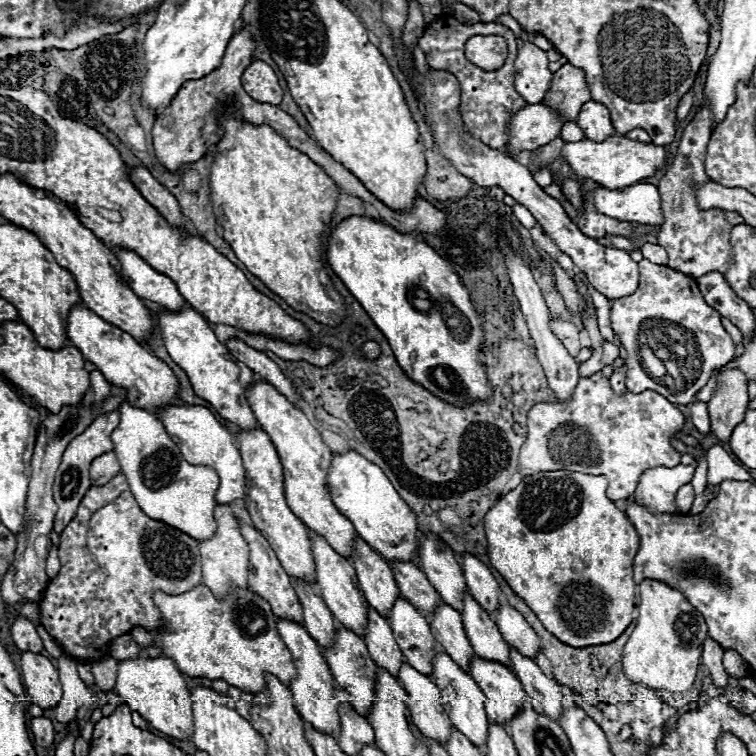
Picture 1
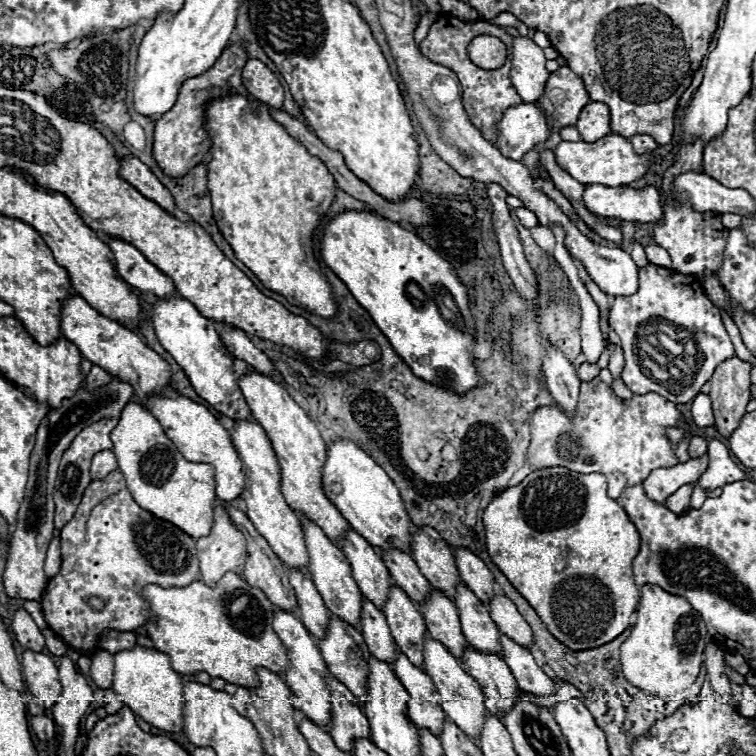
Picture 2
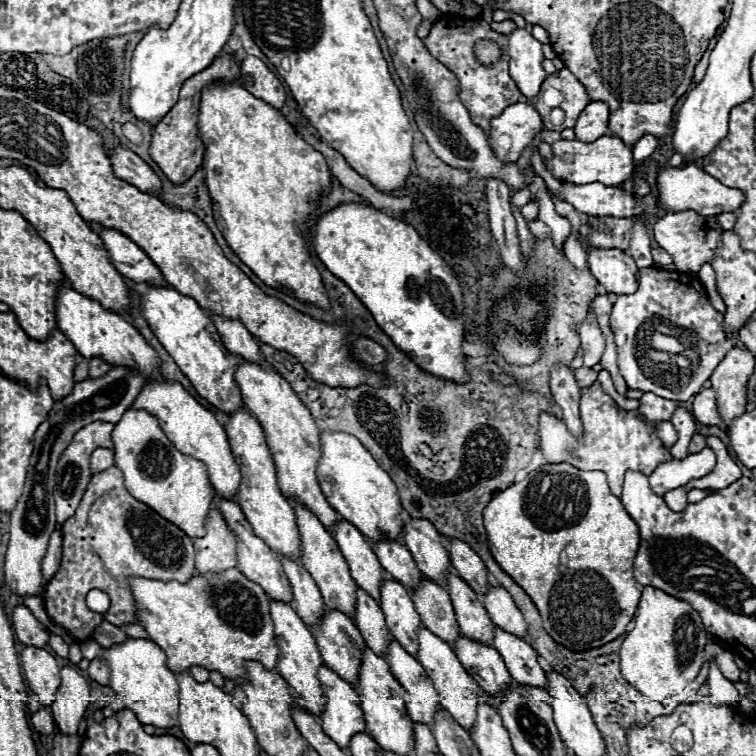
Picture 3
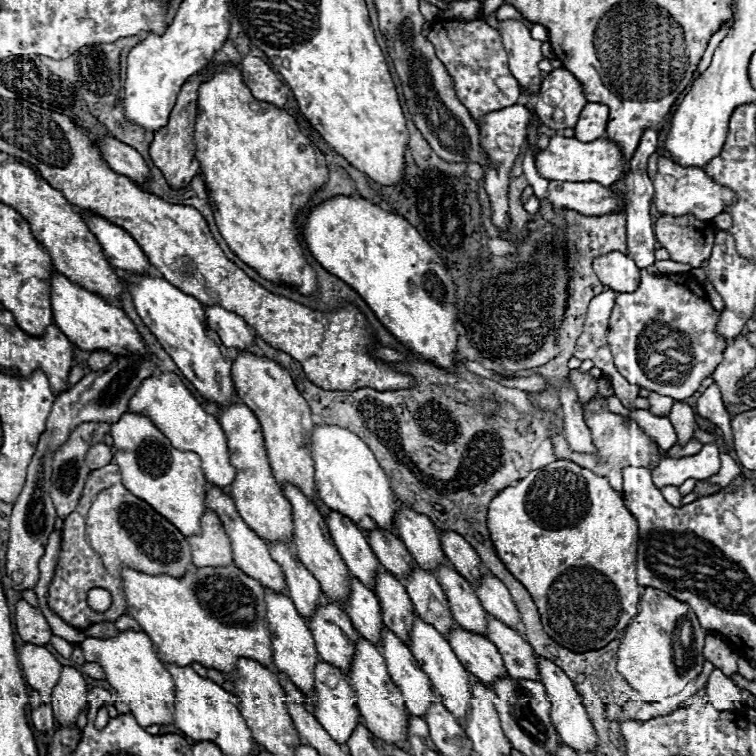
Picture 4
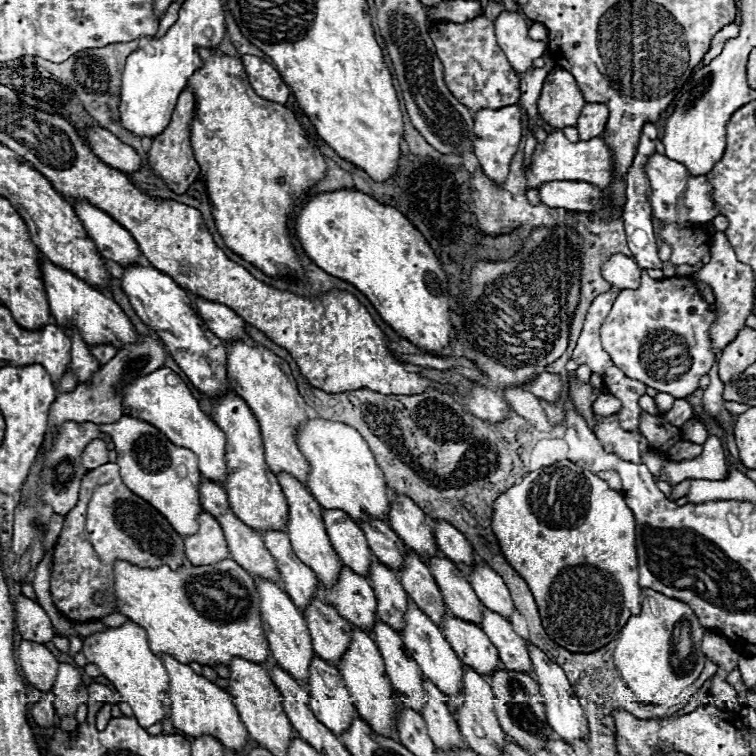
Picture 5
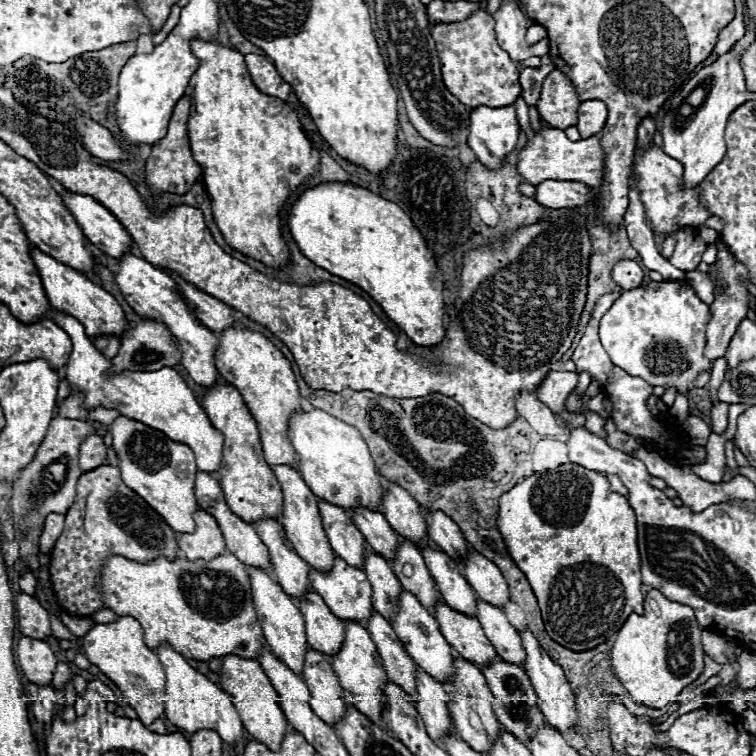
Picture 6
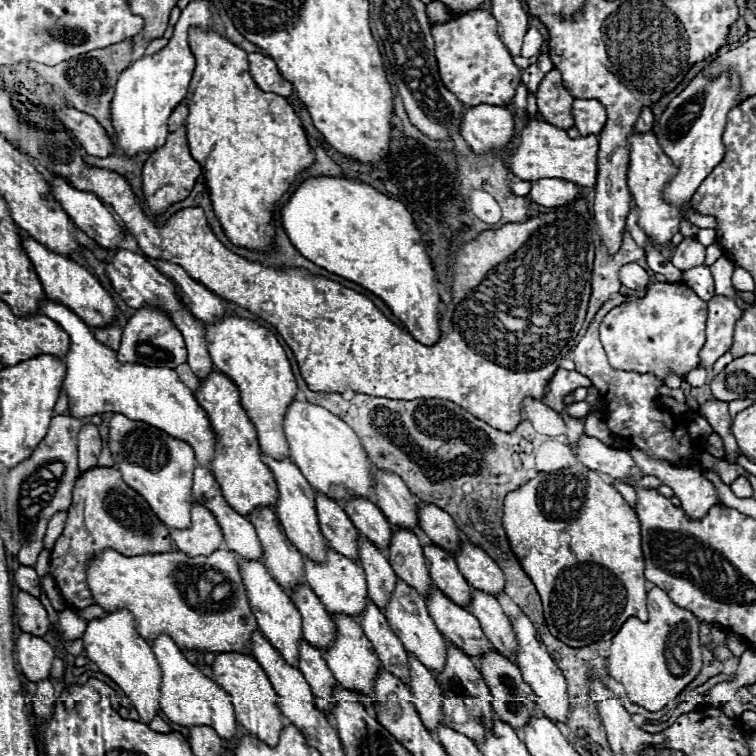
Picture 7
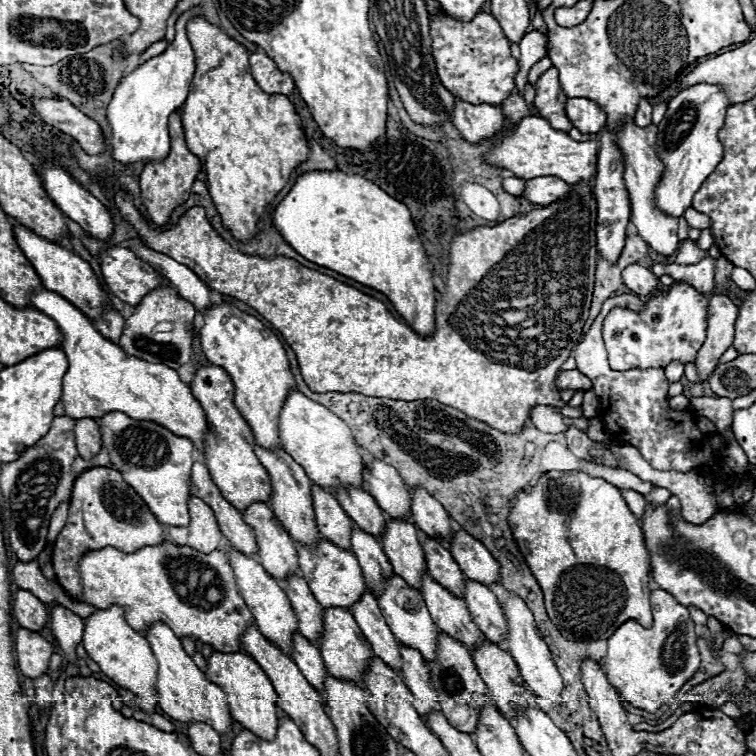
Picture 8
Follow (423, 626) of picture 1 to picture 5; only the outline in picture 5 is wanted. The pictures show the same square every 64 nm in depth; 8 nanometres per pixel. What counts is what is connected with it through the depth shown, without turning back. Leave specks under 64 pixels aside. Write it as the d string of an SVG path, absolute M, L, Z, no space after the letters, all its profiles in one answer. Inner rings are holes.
M374 562L370 566L368 580L376 592L378 618L400 632L404 628L404 614L408 610L408 594L404 592L398 576L382 562Z

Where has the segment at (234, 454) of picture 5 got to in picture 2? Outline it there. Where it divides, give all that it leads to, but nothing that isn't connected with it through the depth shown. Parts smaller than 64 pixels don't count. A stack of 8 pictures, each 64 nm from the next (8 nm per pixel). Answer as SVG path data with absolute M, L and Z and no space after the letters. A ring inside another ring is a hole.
M236 420L232 442L244 462L244 476L246 486L242 492L242 498L246 502L246 514L256 526L256 530L268 540L270 548L278 554L278 558L288 568L306 570L308 568L308 550L304 542L304 530L300 524L298 514L286 504L282 492L280 492L280 466L276 460L276 454L272 450L272 444L264 432L264 428L256 422L242 422Z

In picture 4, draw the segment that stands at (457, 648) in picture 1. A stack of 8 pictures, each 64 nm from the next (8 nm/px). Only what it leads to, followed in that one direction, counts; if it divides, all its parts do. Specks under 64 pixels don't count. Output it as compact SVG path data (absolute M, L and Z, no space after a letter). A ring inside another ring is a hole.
M414 568L412 574L402 582L414 602L416 614L426 624L432 624L432 628L436 628L442 636L448 636L454 626L454 618L446 594L440 588L436 576L426 570Z

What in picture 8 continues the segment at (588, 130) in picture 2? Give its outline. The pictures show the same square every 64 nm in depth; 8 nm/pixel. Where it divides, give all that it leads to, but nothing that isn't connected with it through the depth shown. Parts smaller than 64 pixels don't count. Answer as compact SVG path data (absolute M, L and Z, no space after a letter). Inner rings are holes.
M568 98L566 114L582 134L598 134L606 124L606 112L588 98Z

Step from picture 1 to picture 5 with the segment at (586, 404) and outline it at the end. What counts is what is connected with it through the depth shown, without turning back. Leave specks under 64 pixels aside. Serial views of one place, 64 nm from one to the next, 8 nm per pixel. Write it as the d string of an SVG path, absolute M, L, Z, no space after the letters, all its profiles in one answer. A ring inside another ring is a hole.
M664 392L656 394L656 396L654 396L654 400L656 400L658 414L666 414L666 412L672 408L672 404L674 404L674 398L672 398L670 394L664 394ZM596 416L596 426L594 426L594 436L604 444L606 452L612 452L620 456L622 460L632 460L636 464L642 464L644 452L650 452L652 446L640 432L628 432L622 430L616 416ZM600 470L600 472L598 472L598 476L600 476L600 478L604 478L604 480L608 480L608 484L610 484L610 488L612 488L612 490L622 490L620 476L618 476L618 472L616 472L616 470Z

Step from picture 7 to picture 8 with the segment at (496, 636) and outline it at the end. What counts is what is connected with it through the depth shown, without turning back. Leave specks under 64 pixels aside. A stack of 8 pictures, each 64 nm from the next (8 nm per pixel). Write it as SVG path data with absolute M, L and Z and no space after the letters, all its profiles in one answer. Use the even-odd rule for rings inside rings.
M466 580L466 594L464 594L466 606L470 610L470 614L474 616L476 624L480 626L480 630L484 632L484 636L498 644L498 646L506 646L506 634L508 634L508 622L504 618L504 610L498 604L496 596L490 592L490 588Z

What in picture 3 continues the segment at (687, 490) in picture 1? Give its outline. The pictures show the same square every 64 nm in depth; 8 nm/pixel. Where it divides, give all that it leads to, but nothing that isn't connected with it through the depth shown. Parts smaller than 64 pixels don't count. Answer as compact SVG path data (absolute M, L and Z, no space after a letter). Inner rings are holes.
M682 486L682 488L670 490L670 492L664 496L664 500L666 500L668 508L672 508L674 512L682 512L682 510L688 506L688 500L686 500L686 496L688 496L688 492L686 492L686 488Z

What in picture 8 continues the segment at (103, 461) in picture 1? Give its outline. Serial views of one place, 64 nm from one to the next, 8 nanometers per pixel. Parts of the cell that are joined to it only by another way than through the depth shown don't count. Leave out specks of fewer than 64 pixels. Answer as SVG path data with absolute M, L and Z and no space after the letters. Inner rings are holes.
M80 418L76 422L74 434L76 434L76 444L78 444L80 458L92 460L100 452L100 448L102 448L98 424L92 418Z

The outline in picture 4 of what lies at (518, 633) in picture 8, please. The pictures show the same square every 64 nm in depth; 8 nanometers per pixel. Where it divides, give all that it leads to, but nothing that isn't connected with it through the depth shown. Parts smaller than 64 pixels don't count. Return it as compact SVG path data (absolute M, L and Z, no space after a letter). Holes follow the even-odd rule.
M540 658L538 660L538 668L540 668L540 678L542 678L542 684L544 684L544 690L548 692L548 700L552 704L552 710L550 710L550 718L562 738L562 742L578 752L596 752L598 748L598 734L588 718L588 712L586 708L582 706L576 690L574 690L574 684L572 680L568 680L568 676L556 666L552 664L550 660L544 660Z

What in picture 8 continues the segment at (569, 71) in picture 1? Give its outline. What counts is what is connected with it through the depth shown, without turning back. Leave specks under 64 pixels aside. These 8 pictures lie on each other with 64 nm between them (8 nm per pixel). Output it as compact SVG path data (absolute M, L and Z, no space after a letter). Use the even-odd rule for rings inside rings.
M550 68L536 82L534 108L542 118L546 118L552 124L552 128L568 132L572 128L572 122L566 116L566 108L564 108L566 100L568 100L568 96L560 88L558 72L556 72L556 68Z

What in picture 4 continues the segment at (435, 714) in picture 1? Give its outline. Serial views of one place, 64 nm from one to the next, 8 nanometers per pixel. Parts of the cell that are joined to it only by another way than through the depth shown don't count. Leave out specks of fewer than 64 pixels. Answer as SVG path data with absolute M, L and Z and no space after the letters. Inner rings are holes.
M388 628L382 630L382 642L378 644L378 650L388 662L388 672L394 684L400 688L408 712L416 718L424 718L434 700L430 678L422 672L412 652Z

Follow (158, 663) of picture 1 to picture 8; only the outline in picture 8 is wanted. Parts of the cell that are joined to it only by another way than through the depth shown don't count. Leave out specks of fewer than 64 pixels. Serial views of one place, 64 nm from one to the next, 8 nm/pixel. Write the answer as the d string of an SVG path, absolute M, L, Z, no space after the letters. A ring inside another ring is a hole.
M110 606L108 610L96 610L92 616L88 616L82 644L88 656L100 666L100 670L108 678L112 678L116 684L120 684L122 688L130 690L136 696L142 712L152 714L156 710L158 704L156 702L156 672L158 672L156 658L152 656L148 640L128 626L126 614L120 606Z

